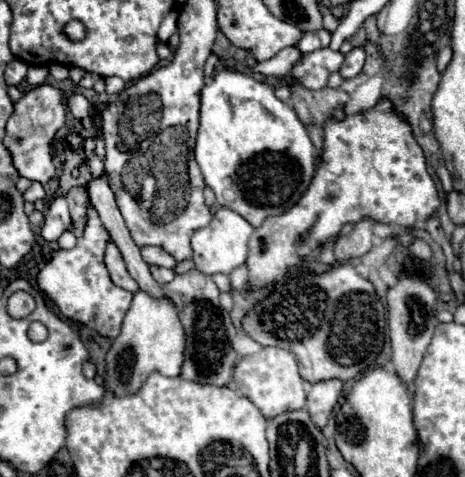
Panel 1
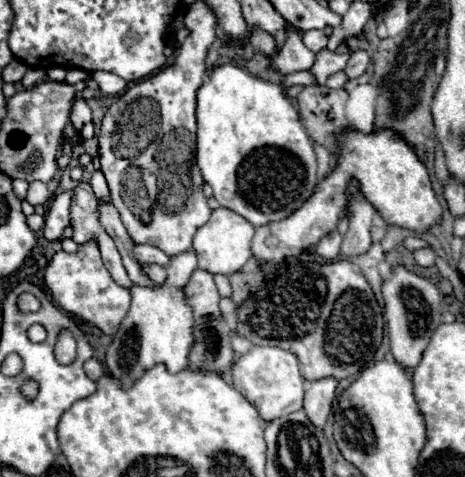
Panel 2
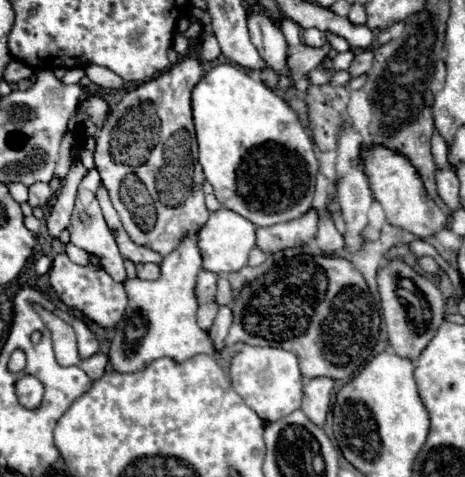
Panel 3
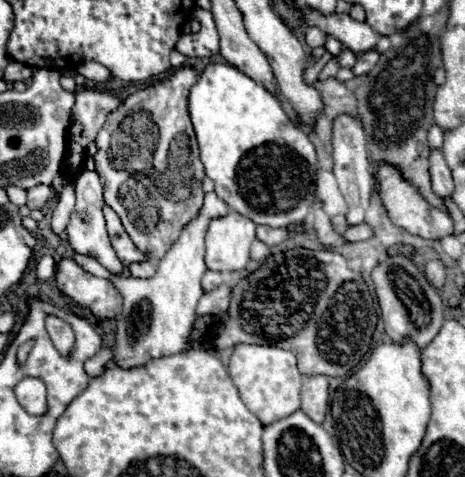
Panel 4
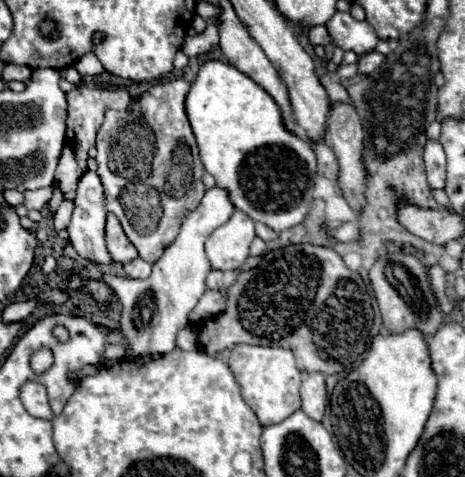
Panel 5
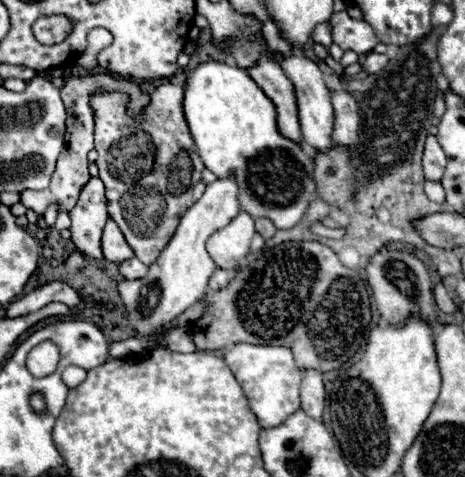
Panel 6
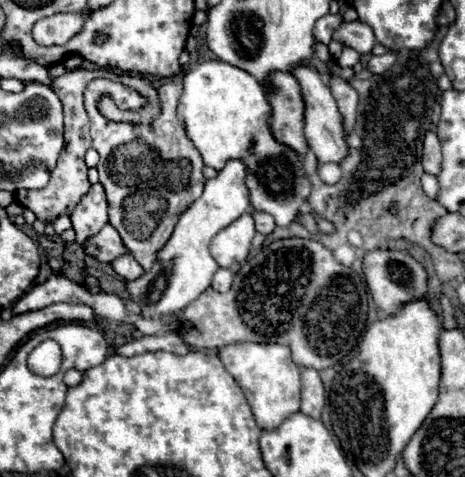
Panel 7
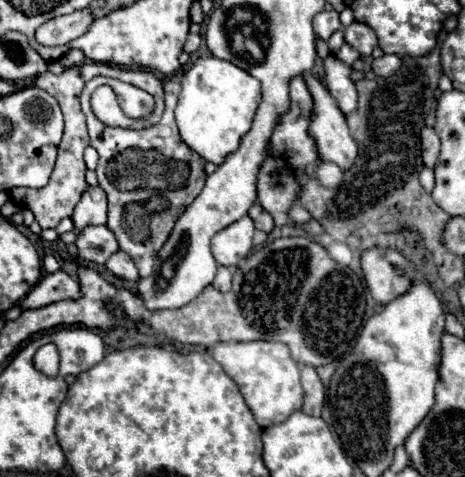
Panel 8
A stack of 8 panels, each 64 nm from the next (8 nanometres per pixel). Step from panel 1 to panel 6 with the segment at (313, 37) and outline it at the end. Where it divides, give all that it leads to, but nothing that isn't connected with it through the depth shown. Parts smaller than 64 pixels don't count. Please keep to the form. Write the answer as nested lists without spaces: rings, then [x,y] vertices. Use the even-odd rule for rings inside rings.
[[[330,22],[318,24],[318,26],[314,28],[314,32],[312,32],[312,40],[314,40],[314,42],[318,42],[318,44],[322,44],[322,46],[326,46],[326,48],[330,48],[330,44],[332,44],[330,32],[332,32]]]

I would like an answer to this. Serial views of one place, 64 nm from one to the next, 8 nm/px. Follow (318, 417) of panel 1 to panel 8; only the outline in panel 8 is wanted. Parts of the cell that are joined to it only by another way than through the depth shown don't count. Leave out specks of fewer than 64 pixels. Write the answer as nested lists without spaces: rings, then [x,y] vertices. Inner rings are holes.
[[[300,366],[300,380],[304,388],[304,406],[302,410],[310,416],[320,416],[324,404],[324,386],[312,366]]]

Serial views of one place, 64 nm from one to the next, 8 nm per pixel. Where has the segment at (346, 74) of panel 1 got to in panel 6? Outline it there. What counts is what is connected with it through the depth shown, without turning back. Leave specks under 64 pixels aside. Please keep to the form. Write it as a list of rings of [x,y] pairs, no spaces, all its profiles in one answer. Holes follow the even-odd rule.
[[[370,52],[368,54],[368,58],[366,58],[366,62],[362,64],[362,68],[366,70],[366,72],[370,72],[370,74],[376,74],[376,72],[380,72],[382,68],[384,68],[384,64],[388,64],[388,56],[386,54],[376,54],[376,52]]]

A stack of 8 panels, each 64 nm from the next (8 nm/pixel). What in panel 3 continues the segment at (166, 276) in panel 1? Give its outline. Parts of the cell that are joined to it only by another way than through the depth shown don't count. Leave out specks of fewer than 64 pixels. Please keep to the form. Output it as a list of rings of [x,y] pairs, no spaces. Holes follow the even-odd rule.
[[[138,264],[138,276],[142,280],[156,280],[160,274],[160,268],[156,264]]]

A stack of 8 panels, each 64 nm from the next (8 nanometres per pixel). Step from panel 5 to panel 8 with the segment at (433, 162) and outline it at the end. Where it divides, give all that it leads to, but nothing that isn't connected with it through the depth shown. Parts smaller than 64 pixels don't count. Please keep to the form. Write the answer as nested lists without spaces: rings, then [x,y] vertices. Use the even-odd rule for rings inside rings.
[[[424,126],[420,130],[420,140],[422,140],[422,160],[424,160],[424,166],[434,168],[438,152],[440,152],[440,138],[436,136],[434,128]]]

